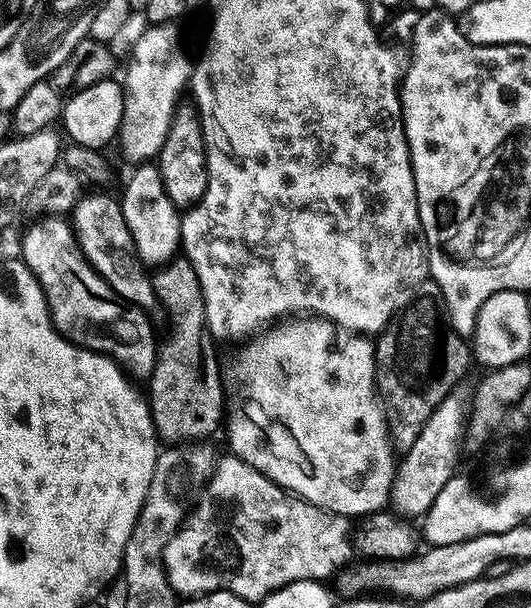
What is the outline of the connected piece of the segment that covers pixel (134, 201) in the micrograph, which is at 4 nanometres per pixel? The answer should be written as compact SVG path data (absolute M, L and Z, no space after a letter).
M142 162L126 180L126 189L120 195L124 210L124 222L128 222L128 234L136 246L138 256L147 266L161 266L170 260L182 242L182 217L179 205L168 198L157 163Z

